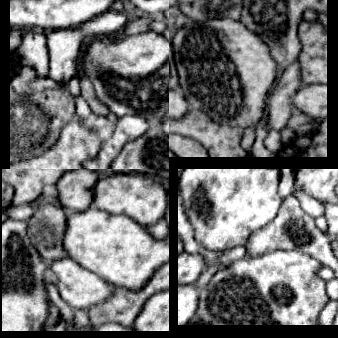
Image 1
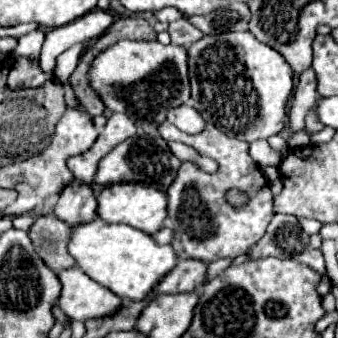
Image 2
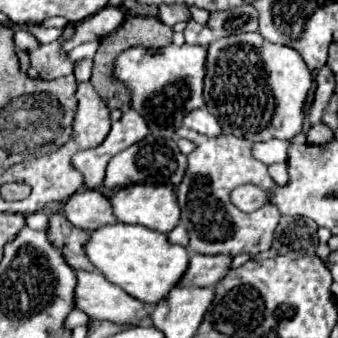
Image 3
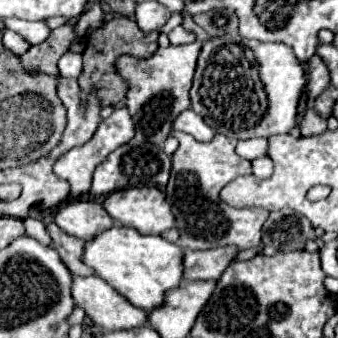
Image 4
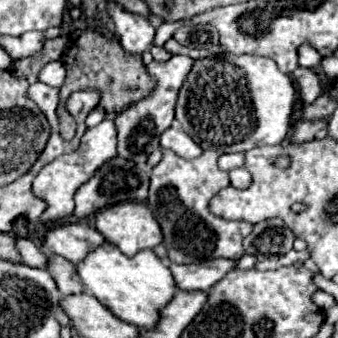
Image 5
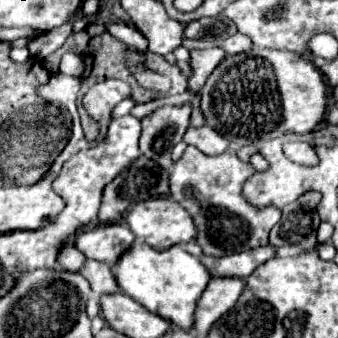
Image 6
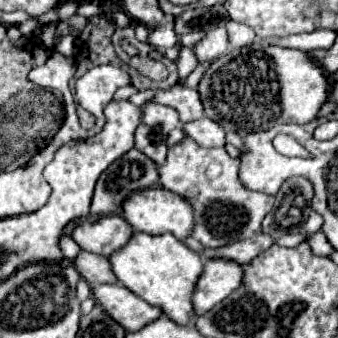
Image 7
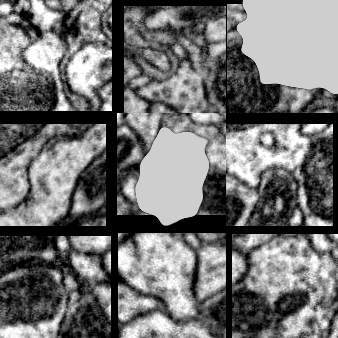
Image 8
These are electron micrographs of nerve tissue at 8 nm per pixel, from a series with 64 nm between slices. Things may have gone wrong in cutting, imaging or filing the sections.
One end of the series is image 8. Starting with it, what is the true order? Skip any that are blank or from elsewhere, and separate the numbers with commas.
8, 7, 6, 5, 4, 3, 2, 1

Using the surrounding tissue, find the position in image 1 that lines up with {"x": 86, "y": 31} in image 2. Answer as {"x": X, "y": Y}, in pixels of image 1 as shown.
{"x": 96, "y": 31}

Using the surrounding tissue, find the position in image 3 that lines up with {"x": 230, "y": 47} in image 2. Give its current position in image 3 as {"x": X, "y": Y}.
{"x": 244, "y": 48}

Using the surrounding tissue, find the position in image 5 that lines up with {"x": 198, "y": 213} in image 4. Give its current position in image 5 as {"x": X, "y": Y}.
{"x": 181, "y": 229}

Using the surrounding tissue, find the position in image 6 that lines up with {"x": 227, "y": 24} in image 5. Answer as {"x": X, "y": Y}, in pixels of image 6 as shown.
{"x": 247, "y": 17}

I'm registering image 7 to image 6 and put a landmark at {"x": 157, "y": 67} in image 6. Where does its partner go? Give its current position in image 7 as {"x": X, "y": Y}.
{"x": 152, "y": 56}

